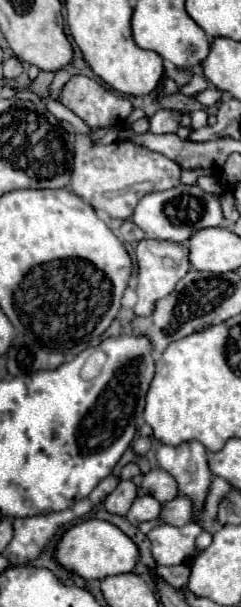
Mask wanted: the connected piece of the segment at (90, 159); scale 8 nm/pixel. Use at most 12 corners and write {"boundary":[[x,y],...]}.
{"boundary":[[77,136],[73,192],[127,220],[179,186],[179,164],[131,142]]}

